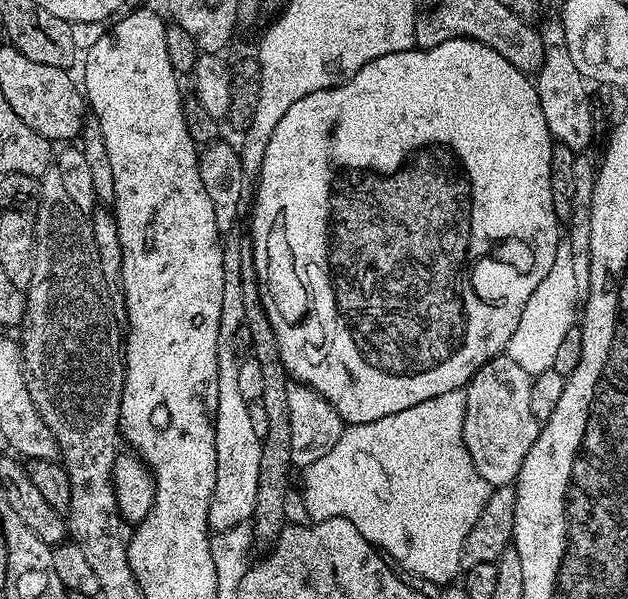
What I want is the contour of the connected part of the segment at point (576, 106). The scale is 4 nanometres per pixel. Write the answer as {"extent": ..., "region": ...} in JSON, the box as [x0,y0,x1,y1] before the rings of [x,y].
{"extent":[534,22,594,153],"region":[[[559,22],[539,25],[541,42],[544,44],[544,60],[538,72],[535,73],[534,83],[538,102],[542,106],[542,114],[546,118],[548,132],[553,141],[570,146],[572,151],[583,153],[592,140],[592,108],[594,112],[594,96],[588,93],[589,81],[574,66],[570,59],[570,50],[566,46],[564,27]]]}

